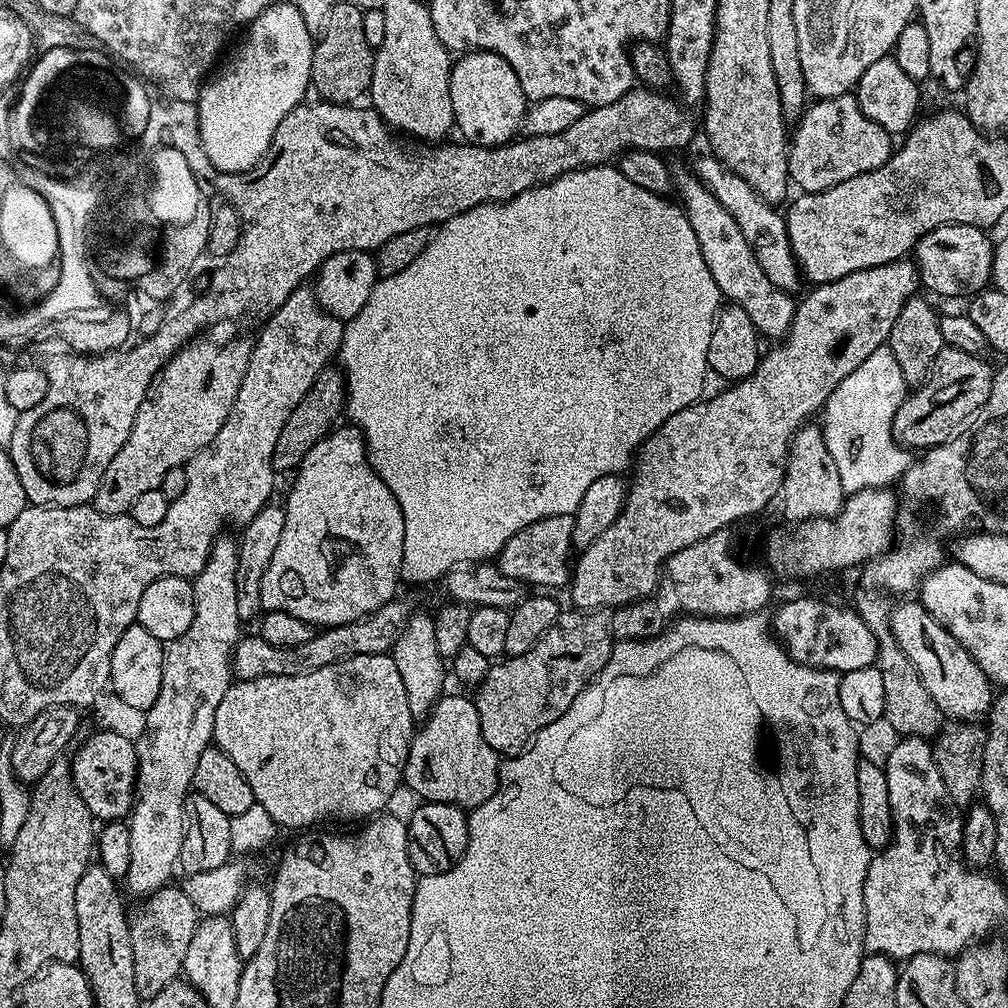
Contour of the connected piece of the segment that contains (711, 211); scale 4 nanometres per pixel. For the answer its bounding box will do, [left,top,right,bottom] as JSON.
[674,171,797,342]

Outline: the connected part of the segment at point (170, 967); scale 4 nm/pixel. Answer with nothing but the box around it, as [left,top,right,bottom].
[130,886,198,1001]

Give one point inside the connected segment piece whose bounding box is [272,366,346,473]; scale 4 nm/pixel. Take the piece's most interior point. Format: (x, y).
(325, 401)

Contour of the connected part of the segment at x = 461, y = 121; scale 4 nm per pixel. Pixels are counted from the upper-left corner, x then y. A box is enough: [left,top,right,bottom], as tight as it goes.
[450,52,526,148]

